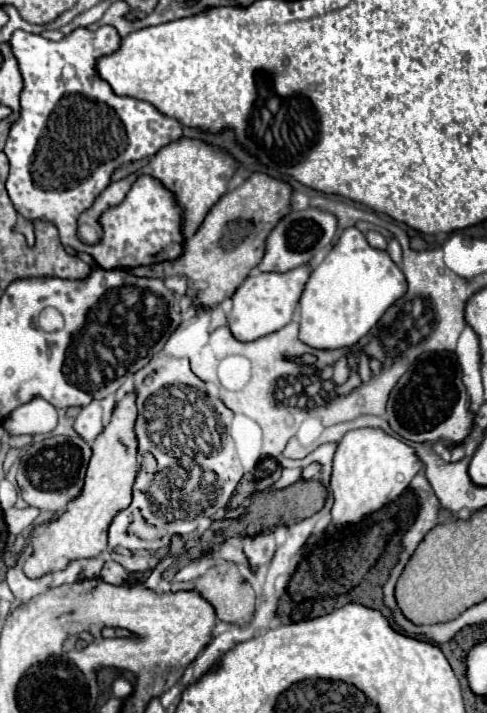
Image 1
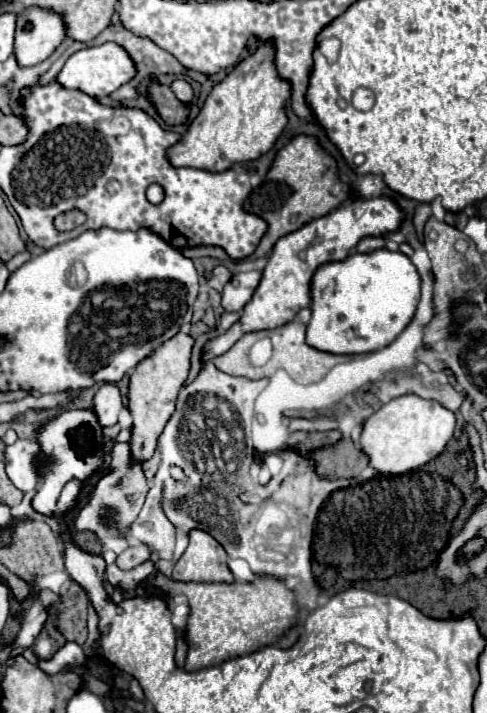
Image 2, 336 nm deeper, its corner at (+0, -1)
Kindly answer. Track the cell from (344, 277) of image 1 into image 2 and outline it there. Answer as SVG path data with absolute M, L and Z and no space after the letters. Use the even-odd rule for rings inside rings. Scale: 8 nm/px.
M397 251L353 253L345 261L321 265L311 281L311 321L307 343L337 355L359 355L387 347L413 319L421 297L421 277L411 259Z

